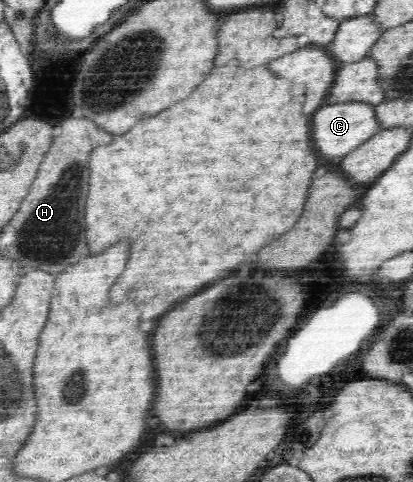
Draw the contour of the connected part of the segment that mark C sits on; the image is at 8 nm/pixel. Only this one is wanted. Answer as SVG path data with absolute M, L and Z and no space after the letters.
M366 102L330 103L328 106L323 104L314 114L314 138L318 138L318 150L322 150L322 156L338 160L338 157L352 152L366 139L378 134L382 129L375 108Z

